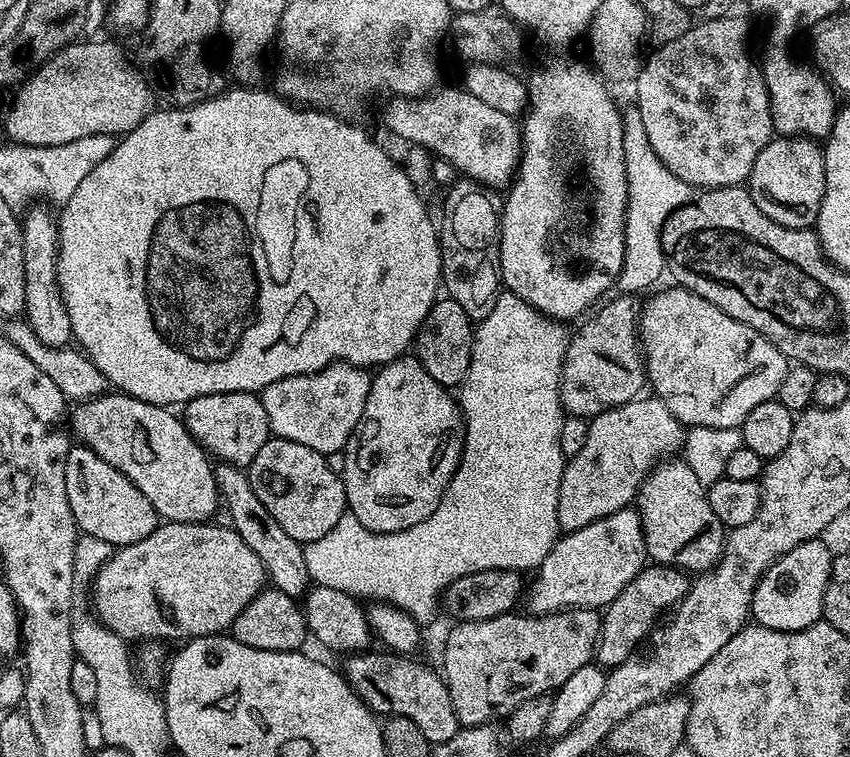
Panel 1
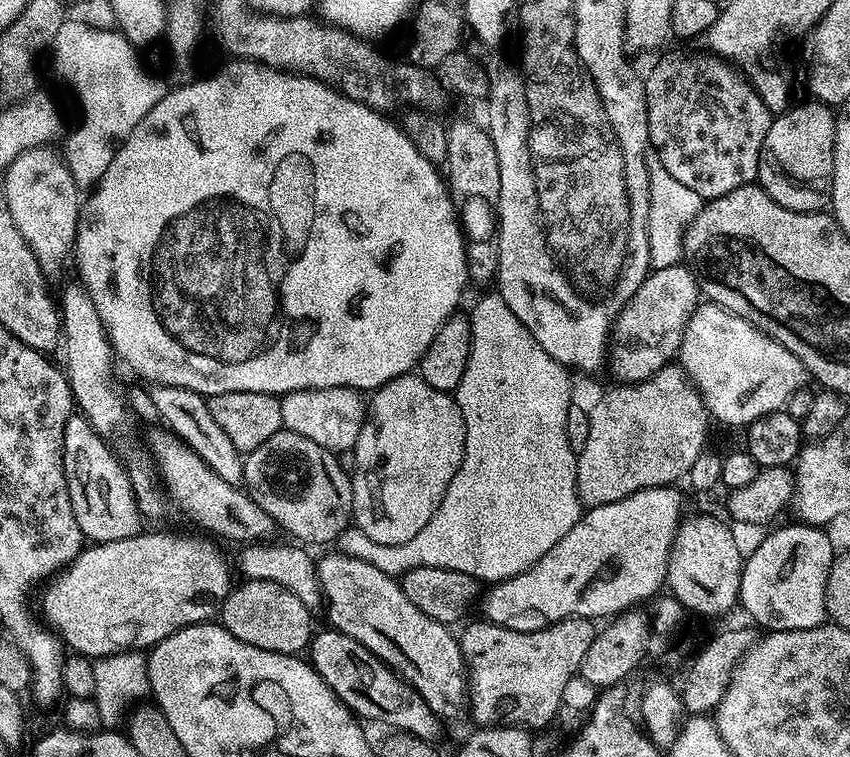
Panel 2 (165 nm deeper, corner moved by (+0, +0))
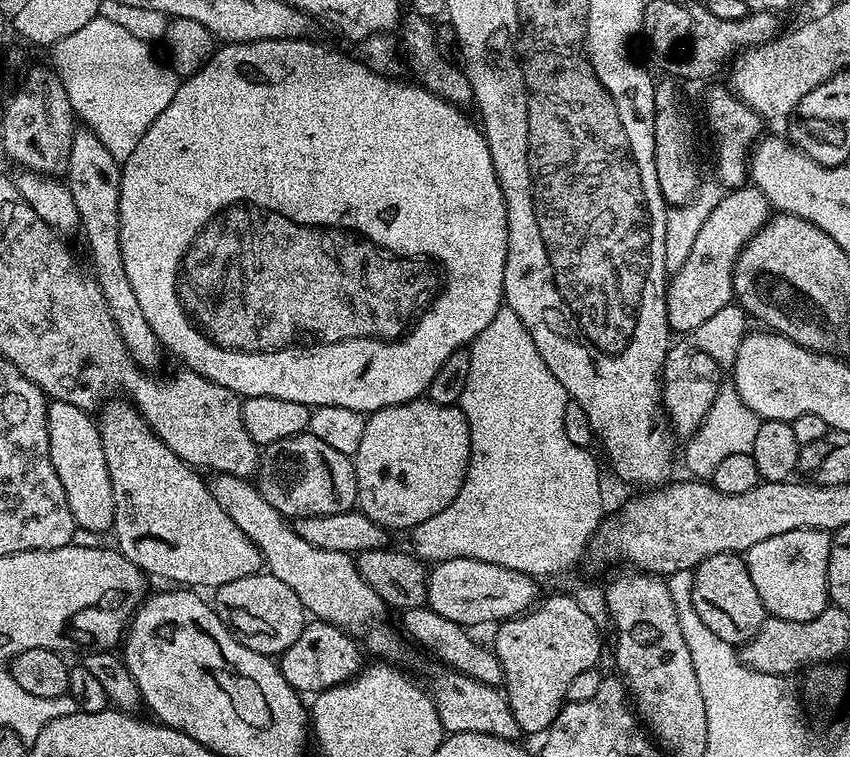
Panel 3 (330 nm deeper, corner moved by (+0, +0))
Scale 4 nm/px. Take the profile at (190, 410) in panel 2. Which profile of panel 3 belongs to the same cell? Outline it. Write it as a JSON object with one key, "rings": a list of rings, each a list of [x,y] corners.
{"rings":[[[83,126],[73,131],[66,183],[70,194],[74,194],[74,206],[78,206],[79,231],[84,232],[84,240],[88,243],[88,256],[92,259],[90,272],[102,290],[102,298],[106,298],[106,306],[114,318],[114,326],[126,350],[132,355],[132,360],[141,369],[152,370],[148,368],[159,362],[162,345],[150,322],[146,322],[146,314],[142,314],[142,308],[138,306],[138,298],[134,295],[130,280],[126,278],[126,268],[122,262],[120,169],[121,165],[102,146],[102,142],[98,142],[93,132]]]}

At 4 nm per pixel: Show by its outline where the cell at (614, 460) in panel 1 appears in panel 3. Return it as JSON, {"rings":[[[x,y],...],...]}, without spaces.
{"rings":[[[730,303],[718,310],[714,318],[706,318],[702,326],[687,333],[677,348],[676,345],[669,347],[662,369],[662,408],[666,416],[668,411],[672,428],[681,438],[693,436],[702,426],[718,391],[716,364],[724,370],[731,369],[736,363],[738,346],[742,346],[749,328],[750,320],[744,309]]]}

